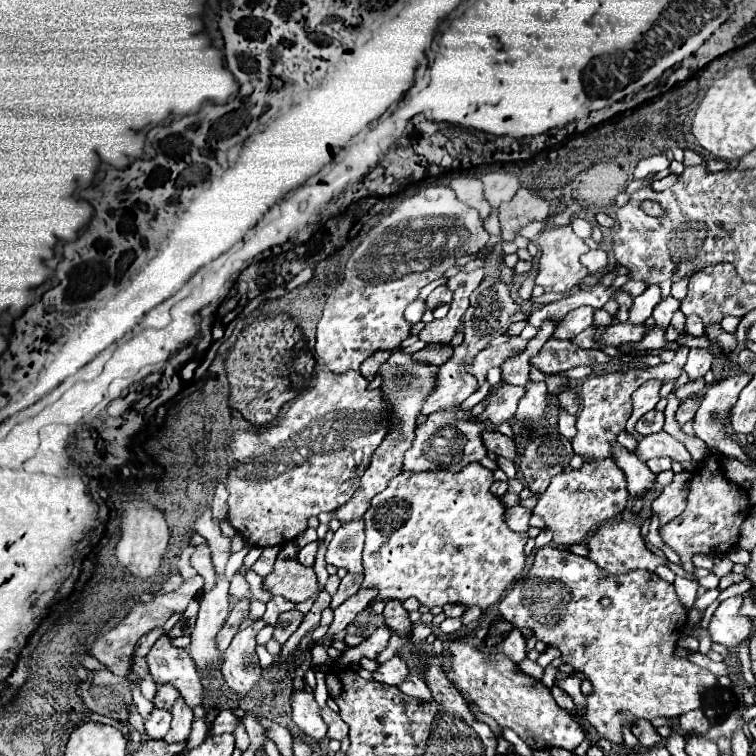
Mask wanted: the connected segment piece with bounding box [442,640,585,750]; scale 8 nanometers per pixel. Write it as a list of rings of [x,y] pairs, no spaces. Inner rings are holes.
[[[447,640],[443,646],[444,649],[451,650],[451,666],[447,666],[447,660],[443,658],[442,668],[447,677],[455,682],[455,688],[467,694],[469,700],[473,700],[479,710],[489,714],[499,726],[515,730],[529,748],[575,750],[585,740],[583,728],[567,710],[557,706],[549,688],[523,672],[515,672],[515,664],[505,654],[491,654],[495,658],[495,664],[485,664],[485,658],[489,658],[489,654],[467,642]]]

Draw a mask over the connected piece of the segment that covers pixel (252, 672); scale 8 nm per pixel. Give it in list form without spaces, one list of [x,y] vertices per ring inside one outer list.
[[[259,618],[251,626],[239,630],[223,654],[223,676],[227,686],[237,694],[247,694],[261,678],[261,664],[255,654],[255,636],[265,628],[265,620]]]

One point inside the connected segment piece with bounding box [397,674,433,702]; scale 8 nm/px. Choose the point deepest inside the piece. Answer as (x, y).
(415, 687)

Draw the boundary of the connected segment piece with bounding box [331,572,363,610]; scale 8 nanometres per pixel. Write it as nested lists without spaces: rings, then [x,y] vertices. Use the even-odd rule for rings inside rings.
[[[347,574],[343,580],[341,580],[341,586],[339,586],[339,590],[337,590],[337,594],[333,596],[333,600],[331,600],[331,608],[335,610],[337,606],[341,606],[341,602],[343,600],[347,600],[347,598],[351,598],[357,590],[359,590],[359,582],[363,580],[363,574]]]

